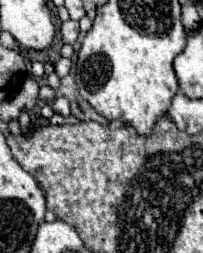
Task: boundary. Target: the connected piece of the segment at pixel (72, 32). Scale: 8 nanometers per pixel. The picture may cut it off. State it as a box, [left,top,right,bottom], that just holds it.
[61,20,79,44]

